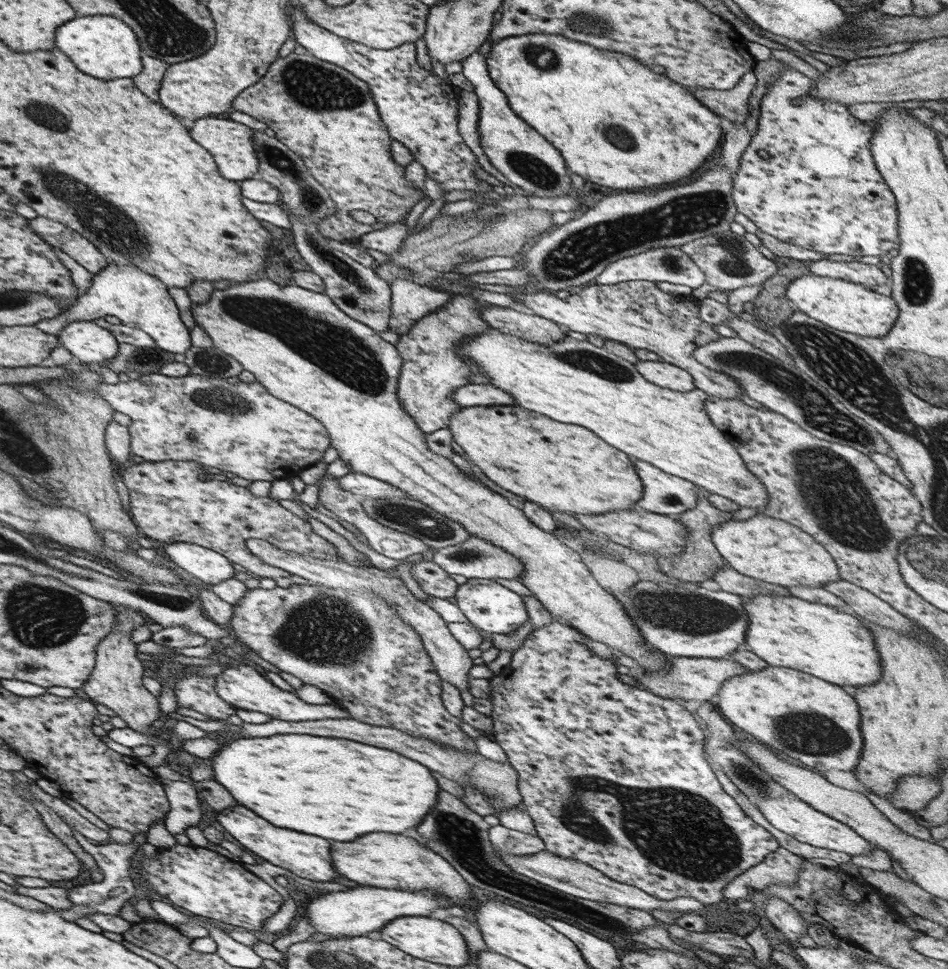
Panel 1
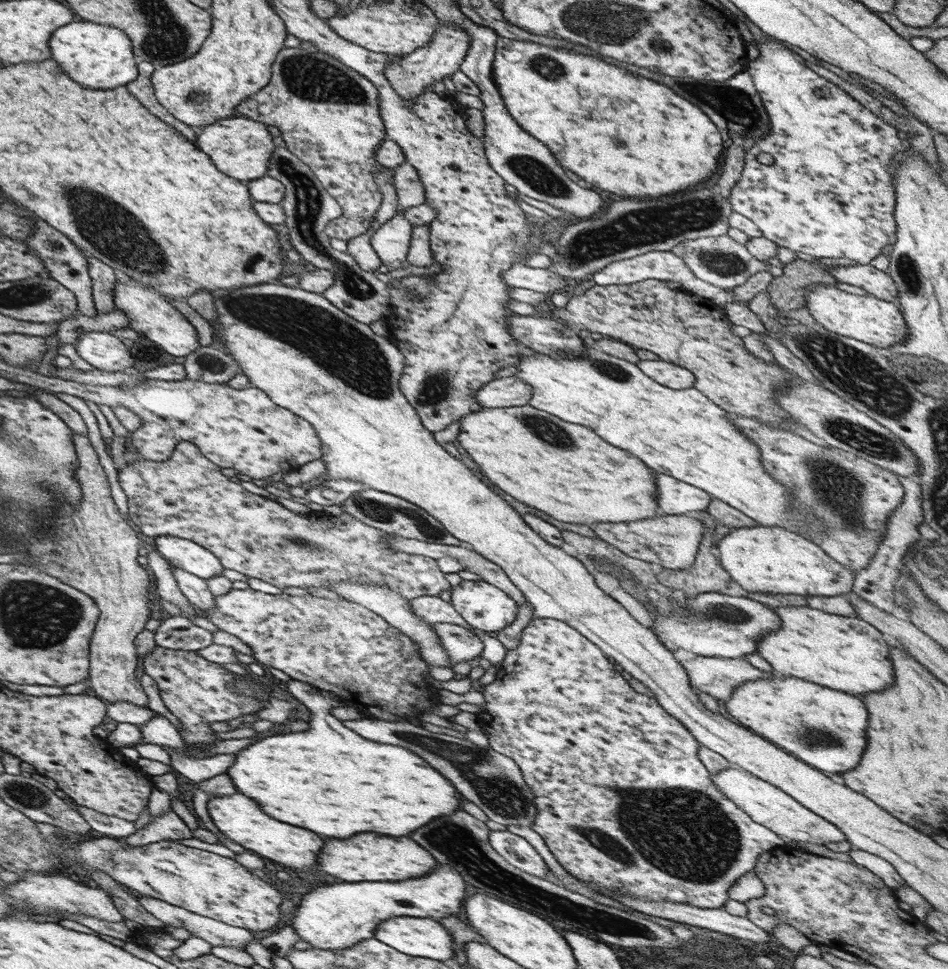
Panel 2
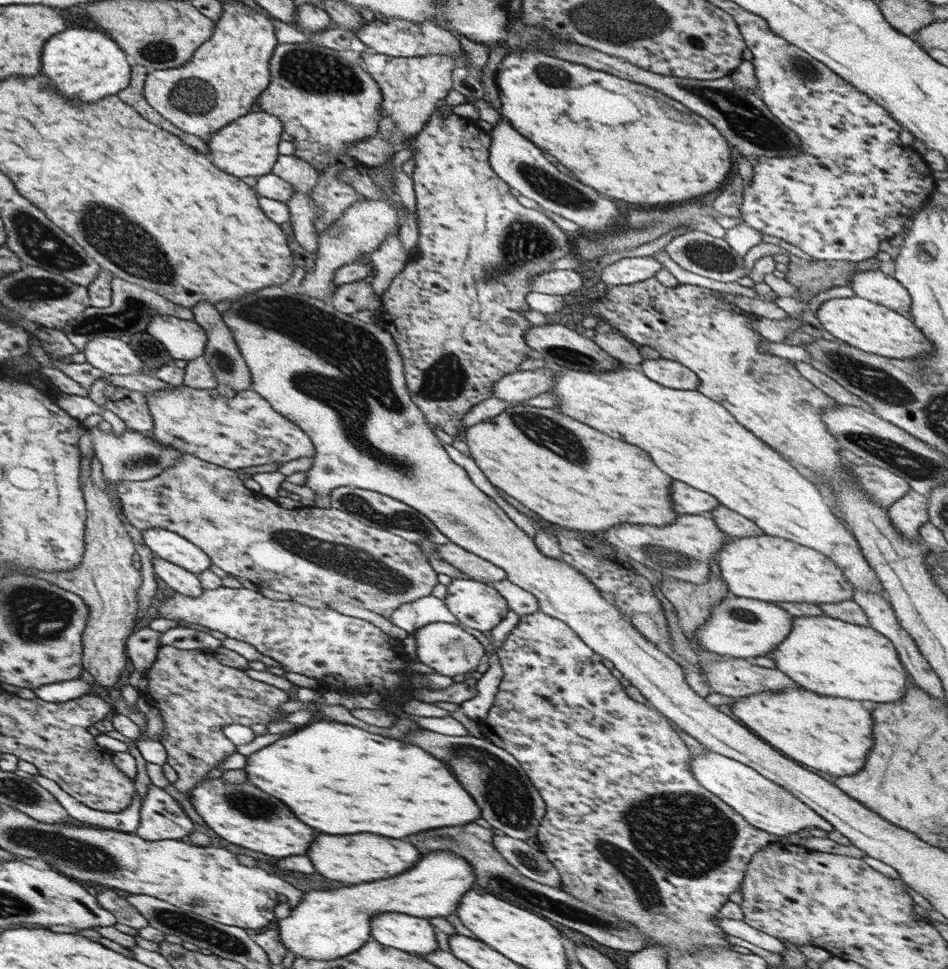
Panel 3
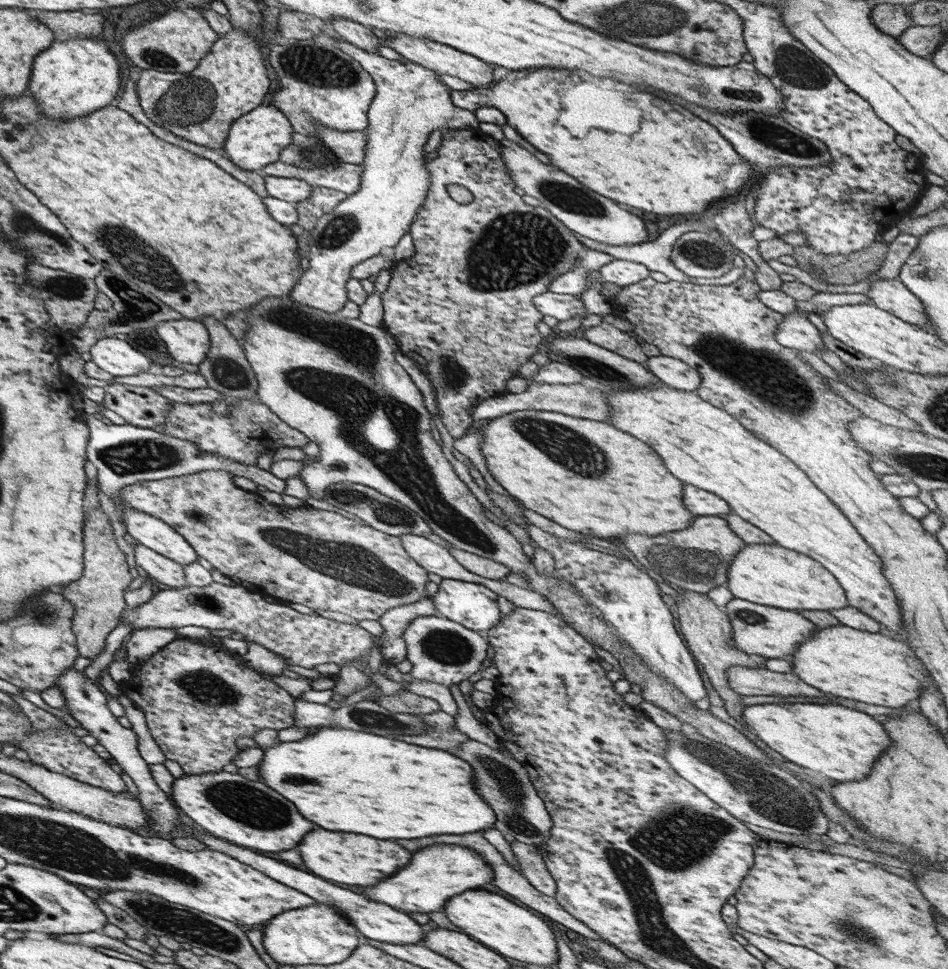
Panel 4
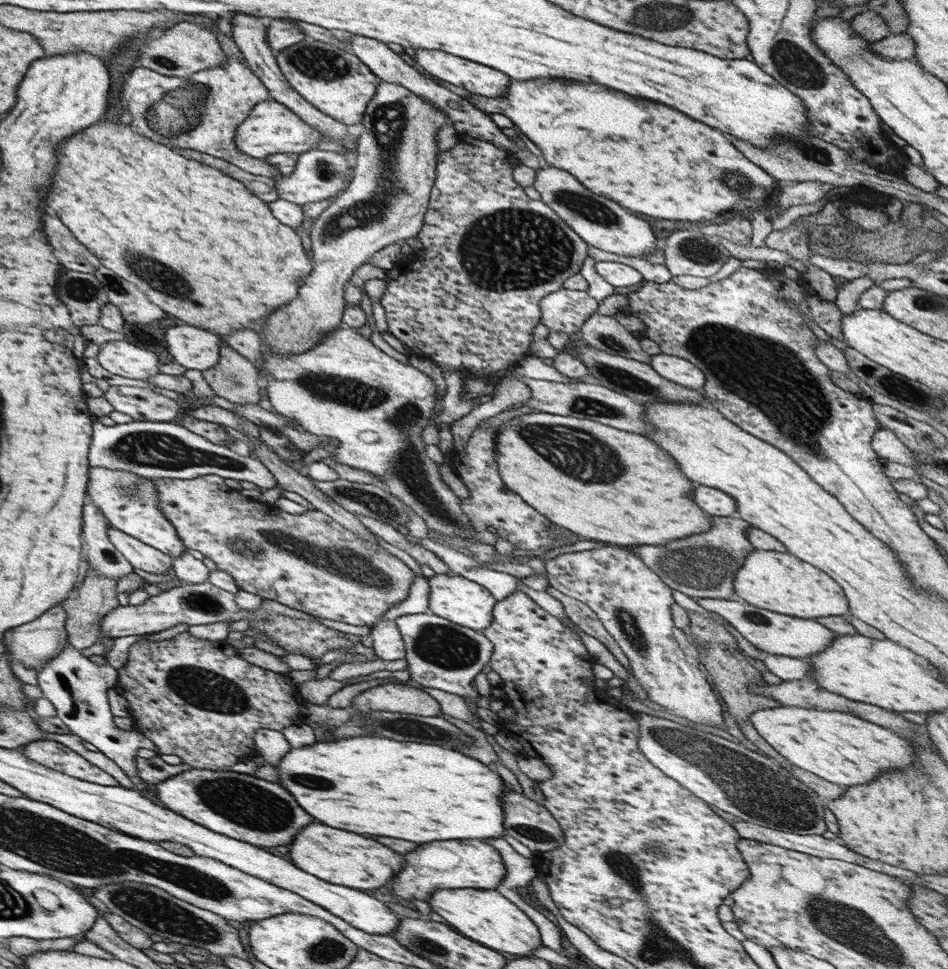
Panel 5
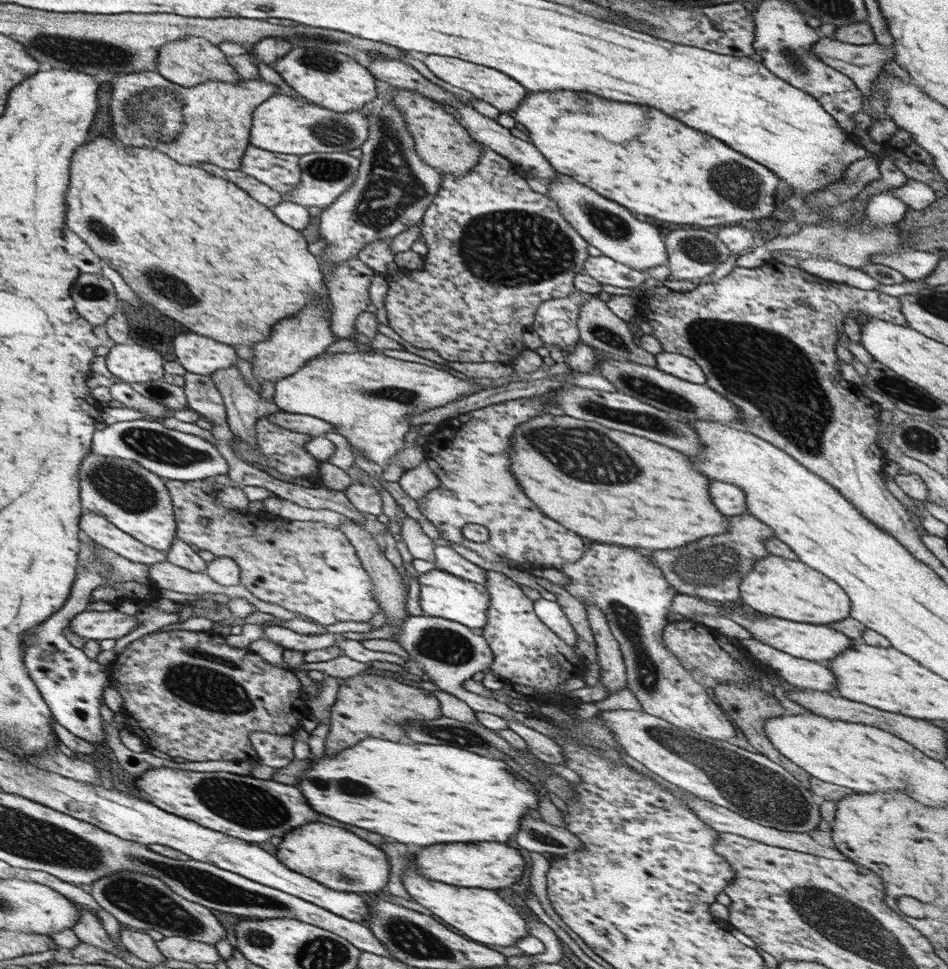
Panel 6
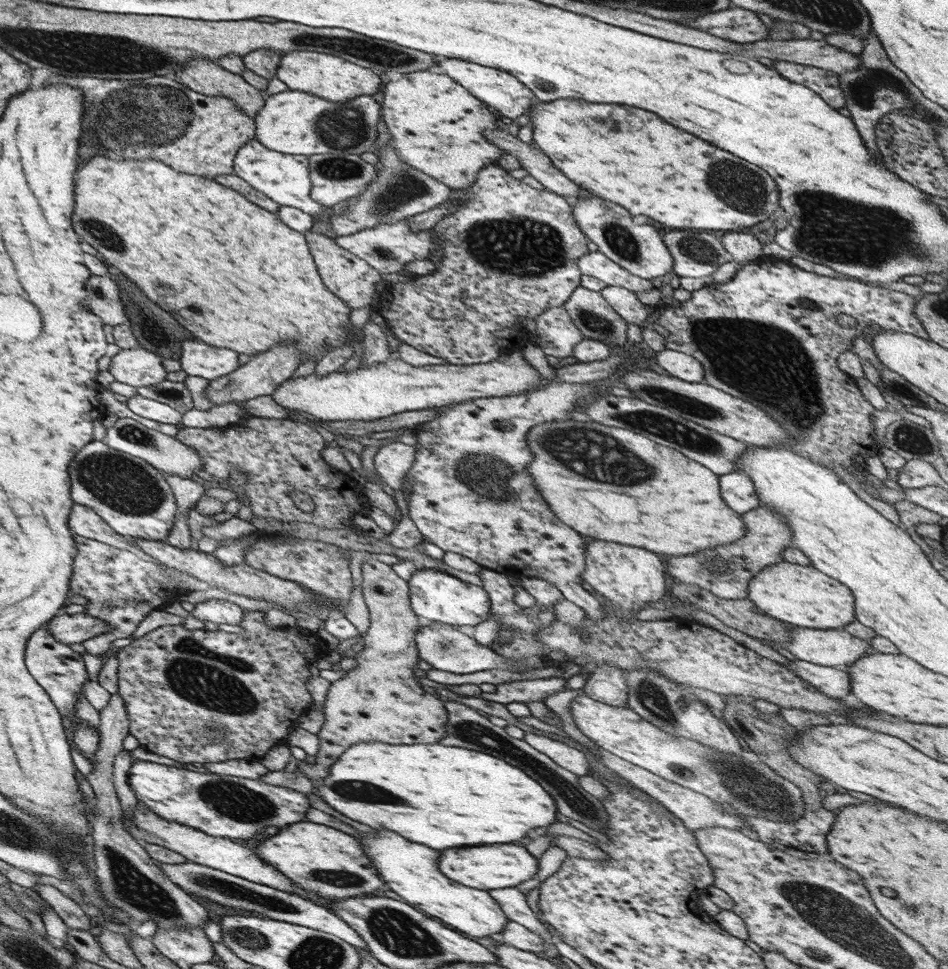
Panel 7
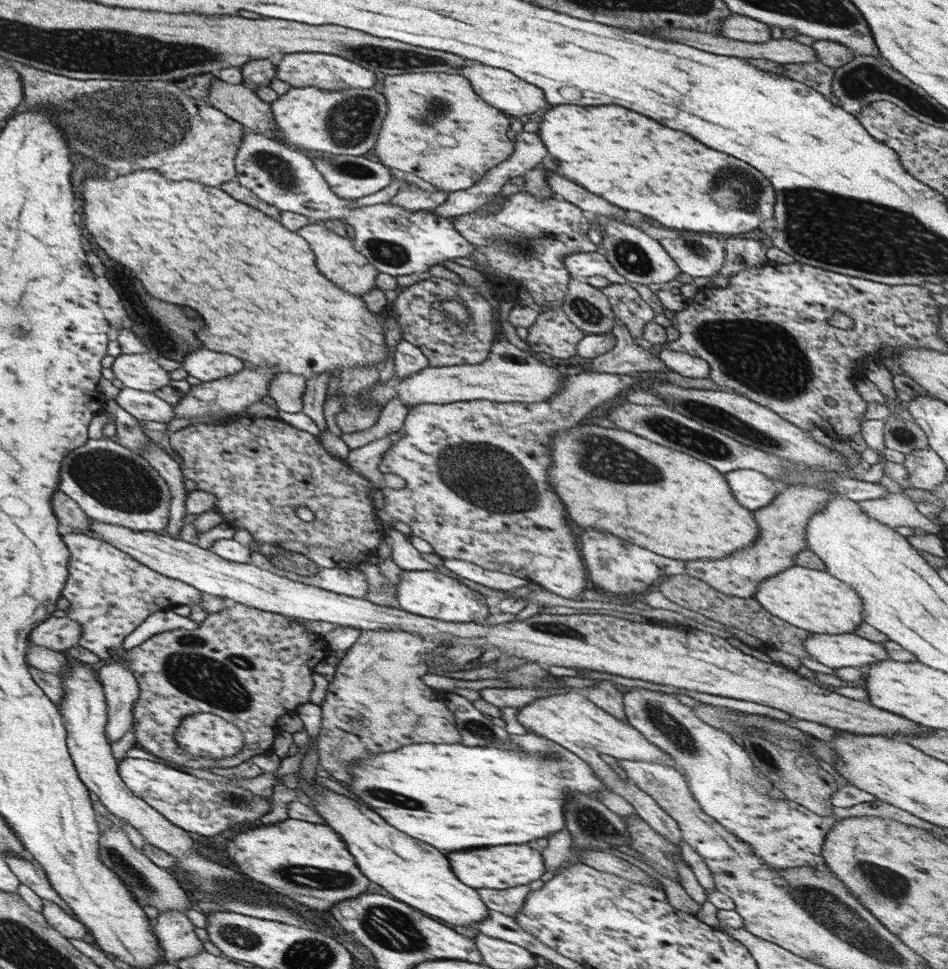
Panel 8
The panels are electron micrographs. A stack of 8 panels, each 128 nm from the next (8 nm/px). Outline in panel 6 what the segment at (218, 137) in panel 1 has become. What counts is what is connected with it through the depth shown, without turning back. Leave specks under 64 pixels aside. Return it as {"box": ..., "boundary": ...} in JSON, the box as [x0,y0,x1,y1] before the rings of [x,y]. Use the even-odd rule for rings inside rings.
{"box":[248,93,368,156],"boundary":[[[275,93],[253,109],[248,144],[269,152],[295,156],[313,152],[346,153],[360,148],[365,142],[368,133],[365,116],[360,110],[338,113],[317,106],[299,95]]]}

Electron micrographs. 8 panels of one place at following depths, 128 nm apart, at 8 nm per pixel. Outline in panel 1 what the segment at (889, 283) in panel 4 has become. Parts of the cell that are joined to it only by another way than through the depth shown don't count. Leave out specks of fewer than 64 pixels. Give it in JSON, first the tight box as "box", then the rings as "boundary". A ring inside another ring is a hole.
{"box":[808,259,889,287],"boundary":[[[819,259],[808,261],[809,272],[817,276],[838,278],[867,287],[874,284],[887,284],[889,279],[881,273],[878,265],[859,263],[858,261],[829,261]]]}

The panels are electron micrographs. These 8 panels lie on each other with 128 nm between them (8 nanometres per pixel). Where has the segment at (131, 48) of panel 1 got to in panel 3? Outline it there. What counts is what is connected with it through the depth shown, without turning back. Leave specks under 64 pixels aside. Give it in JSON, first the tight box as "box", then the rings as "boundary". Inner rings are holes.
{"box":[40,26,132,102],"boundary":[[[67,26],[63,31],[48,38],[40,54],[40,72],[49,79],[49,84],[63,98],[75,98],[79,102],[97,102],[99,98],[117,95],[129,84],[132,63],[107,34],[82,26]]]}

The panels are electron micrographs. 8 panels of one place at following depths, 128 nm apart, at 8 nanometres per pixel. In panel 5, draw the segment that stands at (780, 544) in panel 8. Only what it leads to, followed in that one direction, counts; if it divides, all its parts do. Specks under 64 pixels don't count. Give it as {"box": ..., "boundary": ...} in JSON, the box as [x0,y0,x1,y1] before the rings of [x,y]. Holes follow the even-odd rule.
{"box":[637,516,754,601],"boundary":[[[738,516],[715,517],[709,530],[665,546],[637,546],[637,555],[671,590],[679,590],[700,601],[727,601],[731,598],[736,570],[754,548],[746,537],[749,522]]]}

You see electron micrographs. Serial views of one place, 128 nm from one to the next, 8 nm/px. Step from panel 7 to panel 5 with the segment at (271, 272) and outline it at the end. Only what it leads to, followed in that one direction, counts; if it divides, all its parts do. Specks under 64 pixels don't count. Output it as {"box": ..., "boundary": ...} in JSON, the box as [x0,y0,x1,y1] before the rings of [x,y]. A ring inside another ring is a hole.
{"box":[44,120,312,337],"boundary":[[[118,120],[117,123],[95,122],[93,126],[81,130],[81,134],[67,138],[61,144],[61,148],[57,148],[57,150],[59,152],[57,152],[57,170],[53,174],[53,186],[49,188],[49,194],[44,200],[47,209],[52,211],[71,230],[71,234],[98,258],[101,265],[133,284],[149,302],[181,323],[201,328],[219,337],[227,337],[240,328],[249,328],[249,324],[253,320],[261,320],[271,310],[291,302],[296,297],[301,282],[311,272],[312,260],[303,253],[301,239],[294,229],[281,224],[270,213],[268,203],[251,194],[242,182],[223,174],[220,170],[201,164],[196,160],[189,160],[171,150],[169,146],[163,146],[137,134],[127,122],[121,120]]]}

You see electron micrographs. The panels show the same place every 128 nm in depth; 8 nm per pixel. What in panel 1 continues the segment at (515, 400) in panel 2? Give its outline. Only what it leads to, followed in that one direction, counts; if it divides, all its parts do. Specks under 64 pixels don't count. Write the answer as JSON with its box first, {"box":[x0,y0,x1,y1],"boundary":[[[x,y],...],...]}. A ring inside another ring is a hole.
{"box":[451,384,513,406],"boundary":[[[470,384],[461,386],[451,395],[451,400],[459,406],[509,406],[513,398],[491,384]]]}

